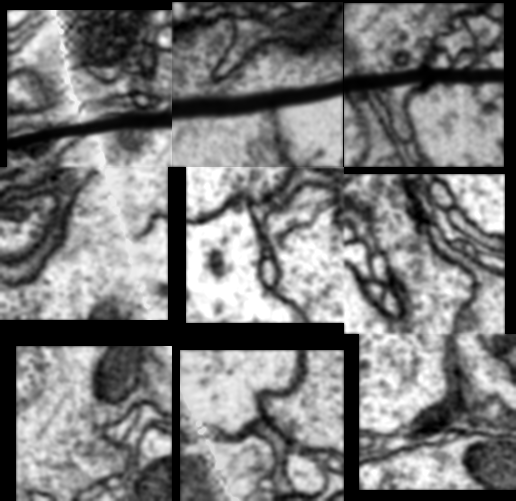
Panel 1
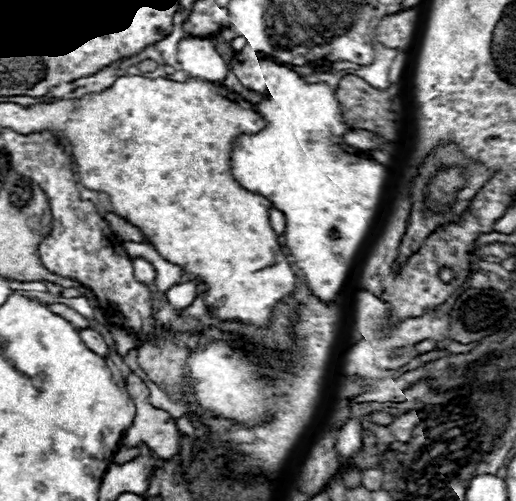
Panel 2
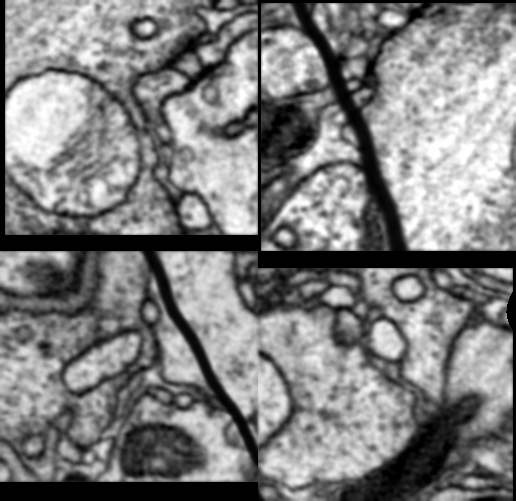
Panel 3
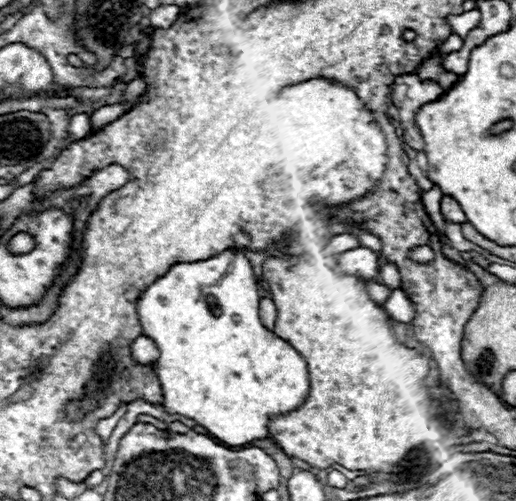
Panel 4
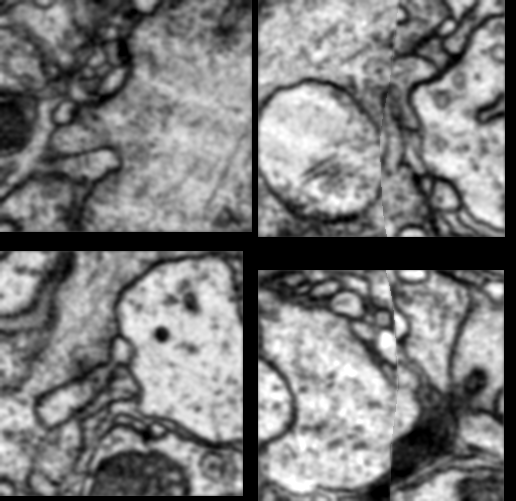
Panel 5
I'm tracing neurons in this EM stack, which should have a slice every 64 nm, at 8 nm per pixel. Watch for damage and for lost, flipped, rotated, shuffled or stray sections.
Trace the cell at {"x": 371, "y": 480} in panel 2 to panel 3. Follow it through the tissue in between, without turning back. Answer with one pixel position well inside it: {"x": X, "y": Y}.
{"x": 395, "y": 21}

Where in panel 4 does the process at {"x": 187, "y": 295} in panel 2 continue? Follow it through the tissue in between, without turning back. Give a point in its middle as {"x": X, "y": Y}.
{"x": 342, "y": 243}

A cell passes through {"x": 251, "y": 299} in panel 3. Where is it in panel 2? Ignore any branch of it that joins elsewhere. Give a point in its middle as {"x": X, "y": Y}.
{"x": 276, "y": 217}

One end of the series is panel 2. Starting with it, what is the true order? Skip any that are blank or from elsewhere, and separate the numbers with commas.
2, 1, 4, 5, 3

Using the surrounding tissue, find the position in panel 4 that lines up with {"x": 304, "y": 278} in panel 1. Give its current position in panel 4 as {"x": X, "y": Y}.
{"x": 300, "y": 317}

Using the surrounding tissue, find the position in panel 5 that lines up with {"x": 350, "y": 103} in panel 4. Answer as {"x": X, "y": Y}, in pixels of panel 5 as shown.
{"x": 343, "y": 111}

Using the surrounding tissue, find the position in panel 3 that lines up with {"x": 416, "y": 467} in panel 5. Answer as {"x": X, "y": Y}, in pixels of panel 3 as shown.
{"x": 414, "y": 484}

